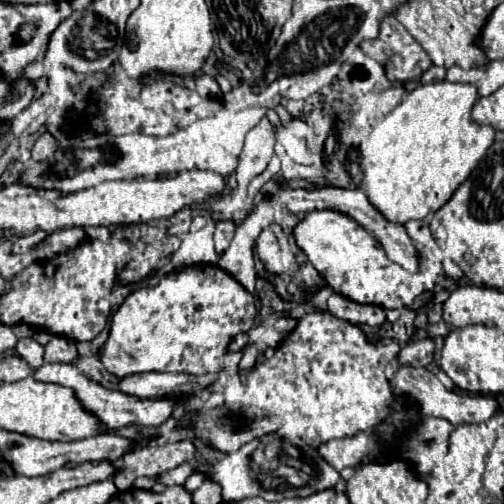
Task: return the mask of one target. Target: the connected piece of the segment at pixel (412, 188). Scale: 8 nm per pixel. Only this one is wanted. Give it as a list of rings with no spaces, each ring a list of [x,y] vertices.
[[[437,81],[429,85],[419,85],[381,121],[375,123],[371,135],[367,137],[367,149],[363,151],[363,191],[369,203],[377,207],[391,223],[407,223],[411,219],[423,219],[429,213],[439,211],[453,195],[453,191],[471,175],[471,171],[481,163],[489,147],[495,143],[495,129],[477,125],[471,119],[471,109],[477,101],[477,89],[469,83],[449,83]]]

